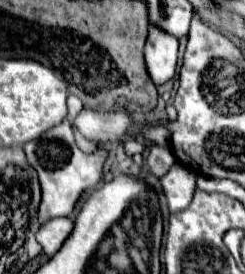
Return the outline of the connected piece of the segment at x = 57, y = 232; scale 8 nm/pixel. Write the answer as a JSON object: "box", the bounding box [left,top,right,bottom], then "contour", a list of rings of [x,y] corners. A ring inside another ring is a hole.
{"box":[37,218,73,256],"contour":[[[69,218],[47,220],[47,224],[43,224],[37,232],[37,240],[43,246],[43,252],[47,256],[53,256],[65,242],[65,238],[71,234],[71,230],[73,230],[73,222]]]}

